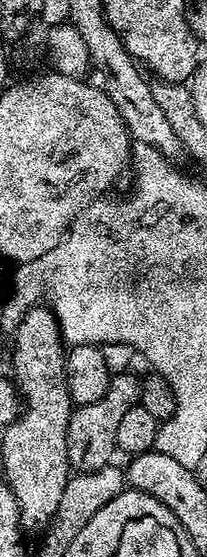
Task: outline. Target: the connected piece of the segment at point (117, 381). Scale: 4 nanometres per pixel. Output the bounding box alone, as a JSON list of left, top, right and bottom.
[66,372,142,473]

